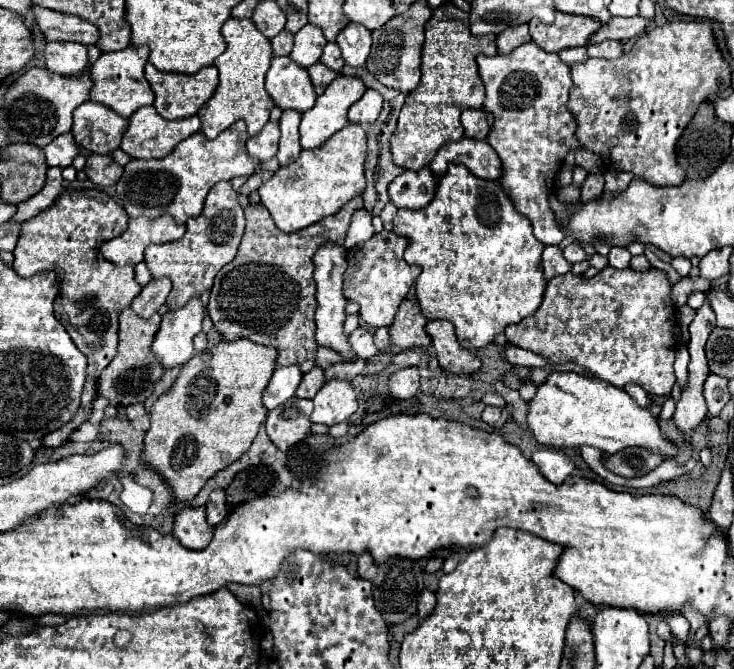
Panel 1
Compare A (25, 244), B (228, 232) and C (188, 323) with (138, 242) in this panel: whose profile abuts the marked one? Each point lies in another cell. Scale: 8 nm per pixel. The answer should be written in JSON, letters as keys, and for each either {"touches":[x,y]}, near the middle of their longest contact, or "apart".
{"A":{"touches":[109,239]},"B":{"touches":[164,243]},"C":"apart"}

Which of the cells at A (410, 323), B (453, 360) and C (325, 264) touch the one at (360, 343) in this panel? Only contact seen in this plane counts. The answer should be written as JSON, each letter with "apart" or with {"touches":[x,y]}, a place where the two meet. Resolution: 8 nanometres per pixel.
{"A":"apart","B":"apart","C":{"touches":[351,347]}}

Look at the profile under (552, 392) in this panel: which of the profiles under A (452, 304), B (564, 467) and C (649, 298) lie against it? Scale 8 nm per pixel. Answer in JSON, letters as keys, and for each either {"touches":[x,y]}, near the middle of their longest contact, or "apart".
{"A":"apart","B":{"touches":[552,448]},"C":{"touches":[608,382]}}

